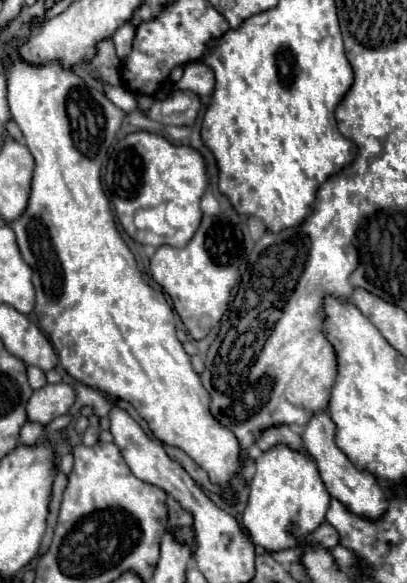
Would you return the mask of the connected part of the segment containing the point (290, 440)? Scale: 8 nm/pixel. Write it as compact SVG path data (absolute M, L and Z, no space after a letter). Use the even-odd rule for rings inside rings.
M286 424L264 430L264 432L260 434L258 442L256 442L256 446L258 446L262 452L266 452L266 450L278 446L278 444L284 444L284 446L296 450L296 452L308 454L306 448L304 448L304 444L302 444L302 440L300 440L300 436L298 436L290 426L286 426Z

